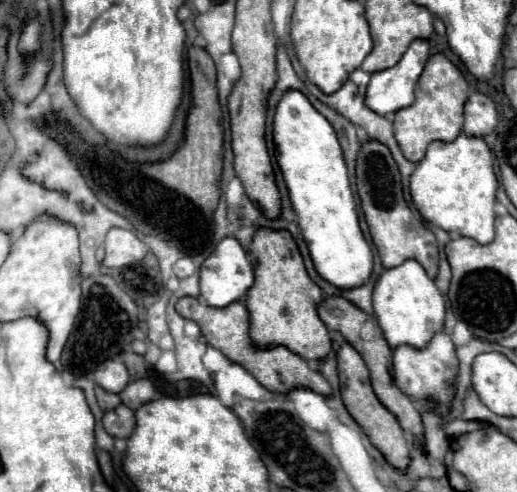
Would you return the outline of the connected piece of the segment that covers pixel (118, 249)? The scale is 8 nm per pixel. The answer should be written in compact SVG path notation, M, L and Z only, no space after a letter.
M112 228L106 234L104 248L106 248L106 256L102 260L102 266L110 266L110 268L130 266L142 260L148 252L146 244L134 232L124 228Z

